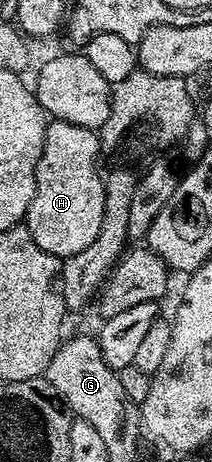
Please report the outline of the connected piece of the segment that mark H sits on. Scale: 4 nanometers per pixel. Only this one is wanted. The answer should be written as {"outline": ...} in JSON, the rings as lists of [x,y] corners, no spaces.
{"outline":[[[60,119],[48,122],[43,152],[35,170],[33,201],[25,220],[29,233],[33,233],[33,241],[37,241],[45,253],[53,253],[64,260],[93,245],[105,213],[105,189],[97,162],[99,158],[98,131],[69,125],[69,121]]]}

